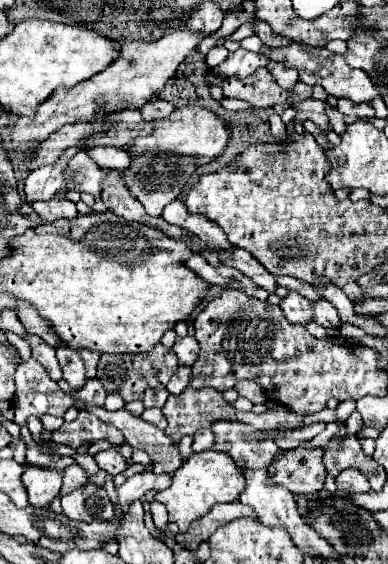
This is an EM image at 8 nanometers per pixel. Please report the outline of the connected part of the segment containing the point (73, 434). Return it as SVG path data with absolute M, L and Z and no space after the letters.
M81 410L73 422L65 422L59 430L55 430L51 440L67 444L71 448L81 448L99 440L107 440L109 444L123 444L125 436L121 436L121 432L117 432L117 428L113 428L111 424L97 420L97 416L93 416L91 412Z

